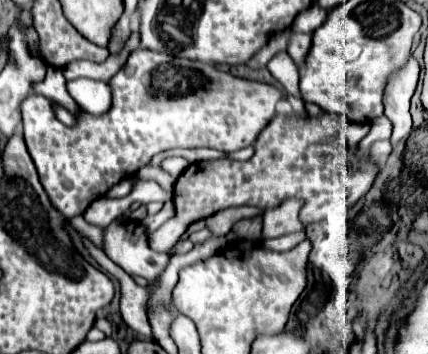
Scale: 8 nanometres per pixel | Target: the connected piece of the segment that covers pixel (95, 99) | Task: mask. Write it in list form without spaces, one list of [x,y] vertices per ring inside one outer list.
[[[75,79],[67,81],[67,91],[77,101],[77,105],[87,113],[103,115],[111,107],[111,87],[107,81]]]

